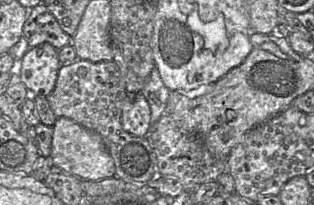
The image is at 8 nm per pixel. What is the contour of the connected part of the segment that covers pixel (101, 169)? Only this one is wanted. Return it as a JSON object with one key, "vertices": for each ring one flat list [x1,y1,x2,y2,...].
{"vertices":[[58,117,53,125,50,159,53,166,59,167,81,180,99,181,115,177,114,160,101,136,67,117]]}

